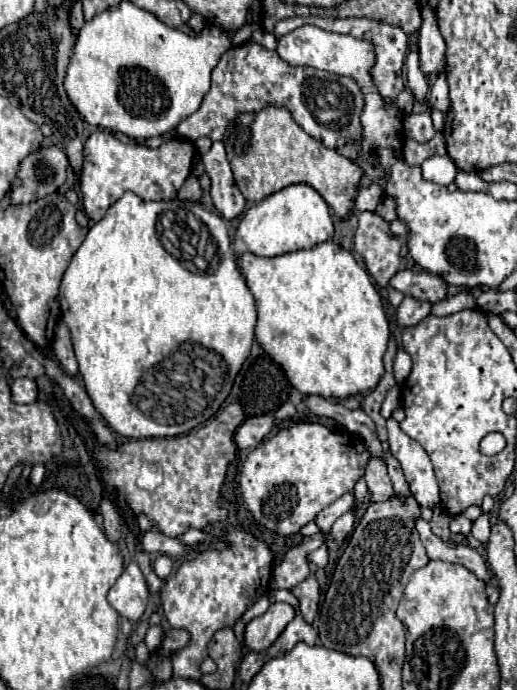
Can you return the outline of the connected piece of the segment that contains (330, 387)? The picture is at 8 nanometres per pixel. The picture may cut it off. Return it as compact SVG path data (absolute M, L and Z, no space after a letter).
M327 240L313 250L297 250L275 258L243 254L241 268L257 304L255 338L263 350L283 366L289 382L299 392L341 400L365 394L379 384L385 372L383 354L389 342L389 322L377 288L351 252Z

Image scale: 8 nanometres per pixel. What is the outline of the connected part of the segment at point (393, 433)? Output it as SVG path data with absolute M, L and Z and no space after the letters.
M393 418L387 420L387 432L391 452L403 468L411 494L423 508L435 508L439 504L439 486L427 452L421 448L421 444L417 444L405 432L401 432L399 422Z

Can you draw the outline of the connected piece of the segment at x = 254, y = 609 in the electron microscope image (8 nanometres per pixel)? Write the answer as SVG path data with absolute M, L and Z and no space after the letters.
M261 596L261 598L259 598L259 600L257 600L257 602L255 602L255 604L253 604L245 614L243 614L241 620L243 620L245 624L249 624L253 618L261 616L267 608L269 608L269 598L267 598L267 596Z

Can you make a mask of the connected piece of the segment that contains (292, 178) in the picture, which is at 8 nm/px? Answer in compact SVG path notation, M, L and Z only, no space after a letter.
M267 106L261 112L237 116L225 132L225 148L235 182L249 202L261 202L291 184L307 184L323 196L339 218L345 220L349 216L361 186L361 168L337 150L325 148L319 140L303 132L303 128L291 118L289 110Z

